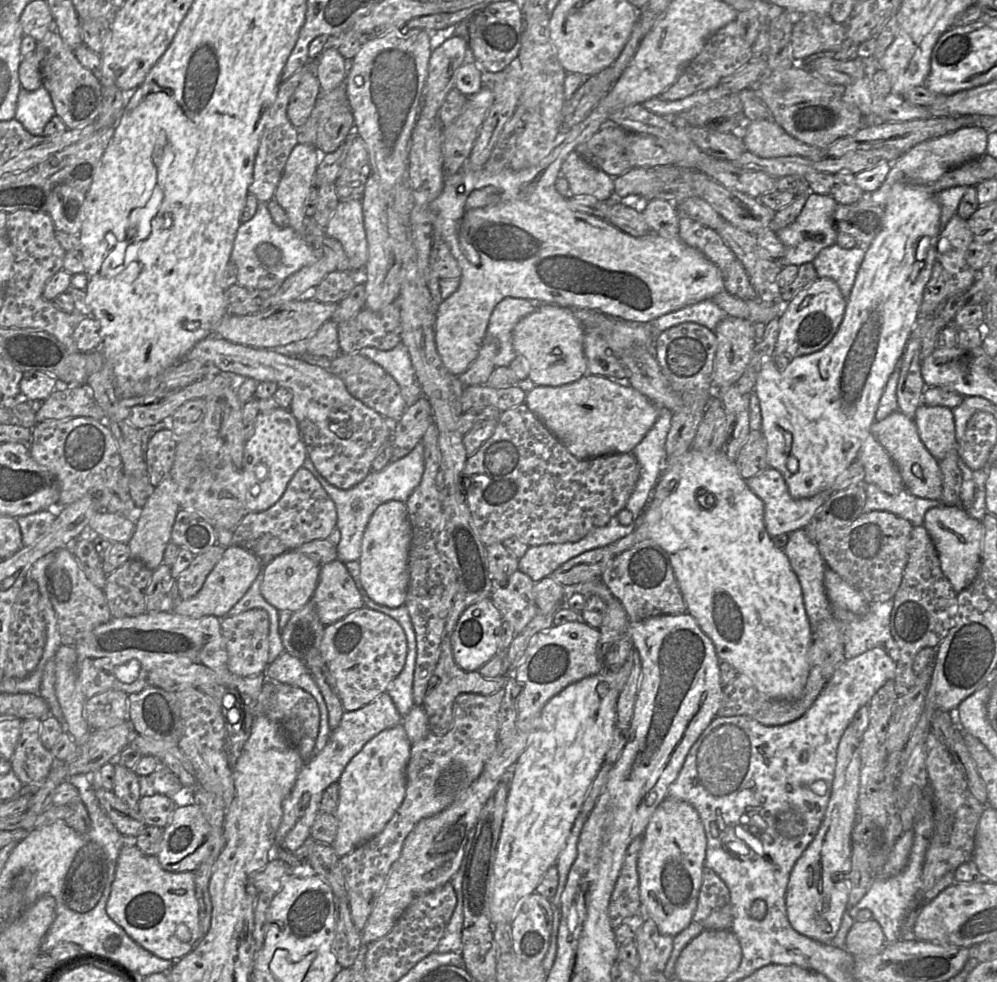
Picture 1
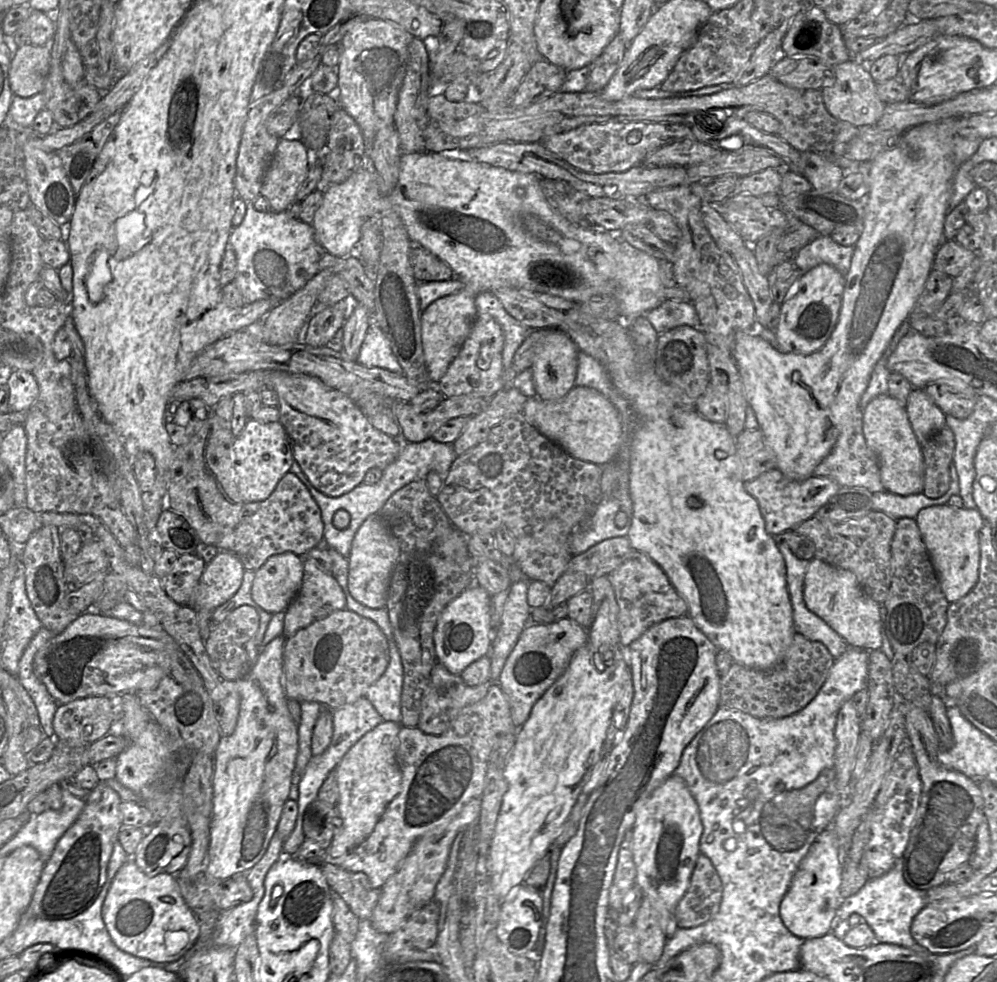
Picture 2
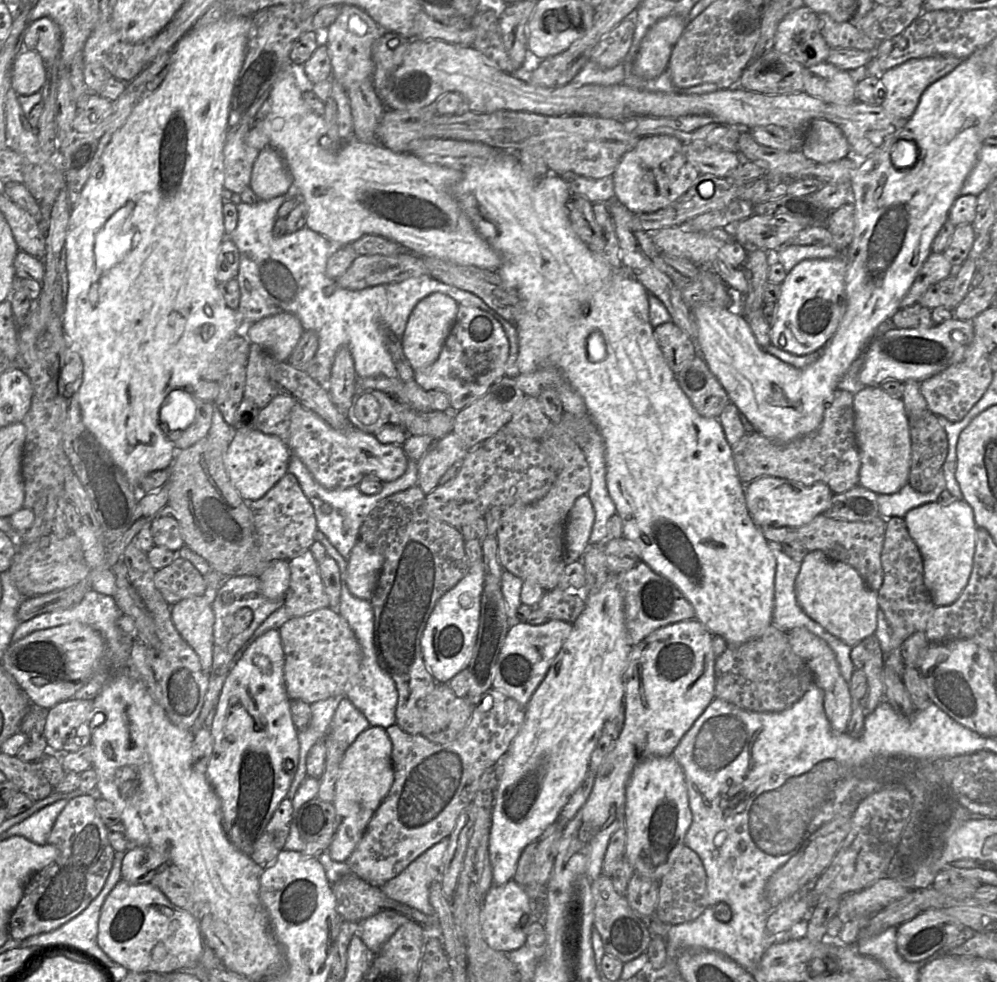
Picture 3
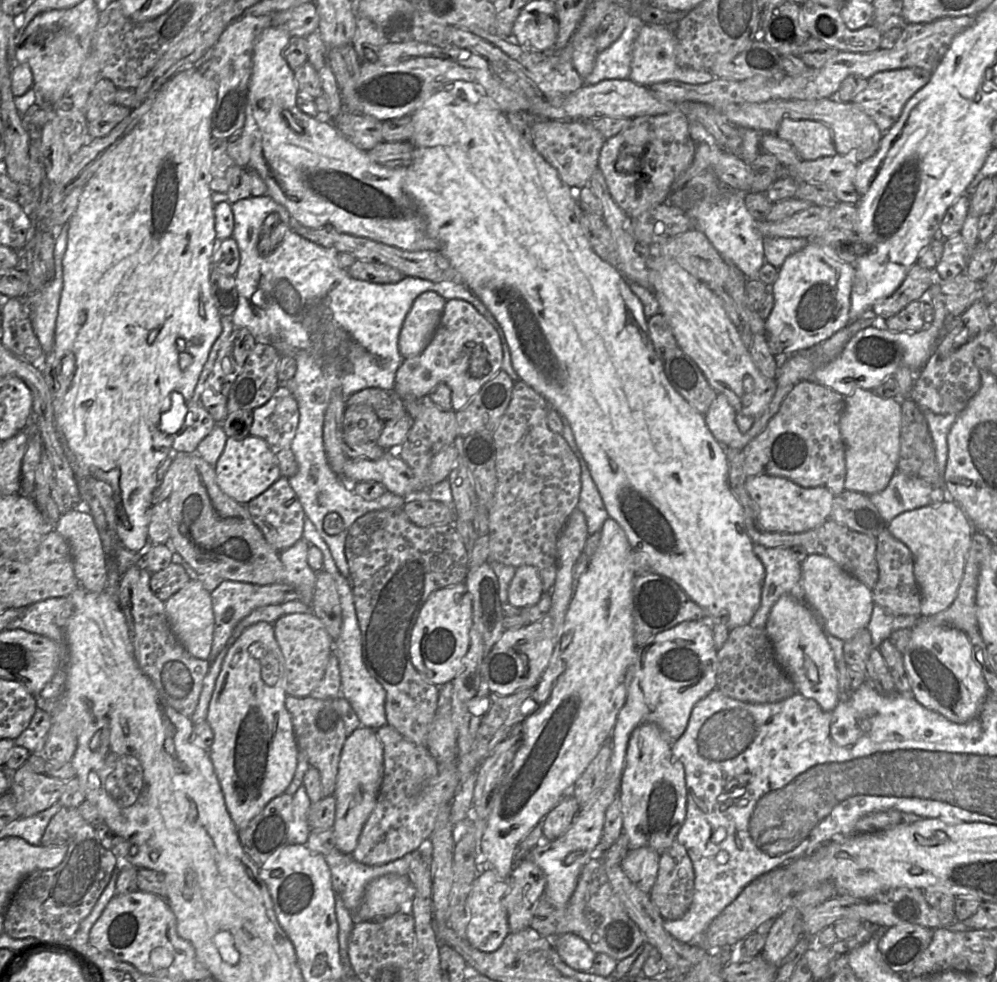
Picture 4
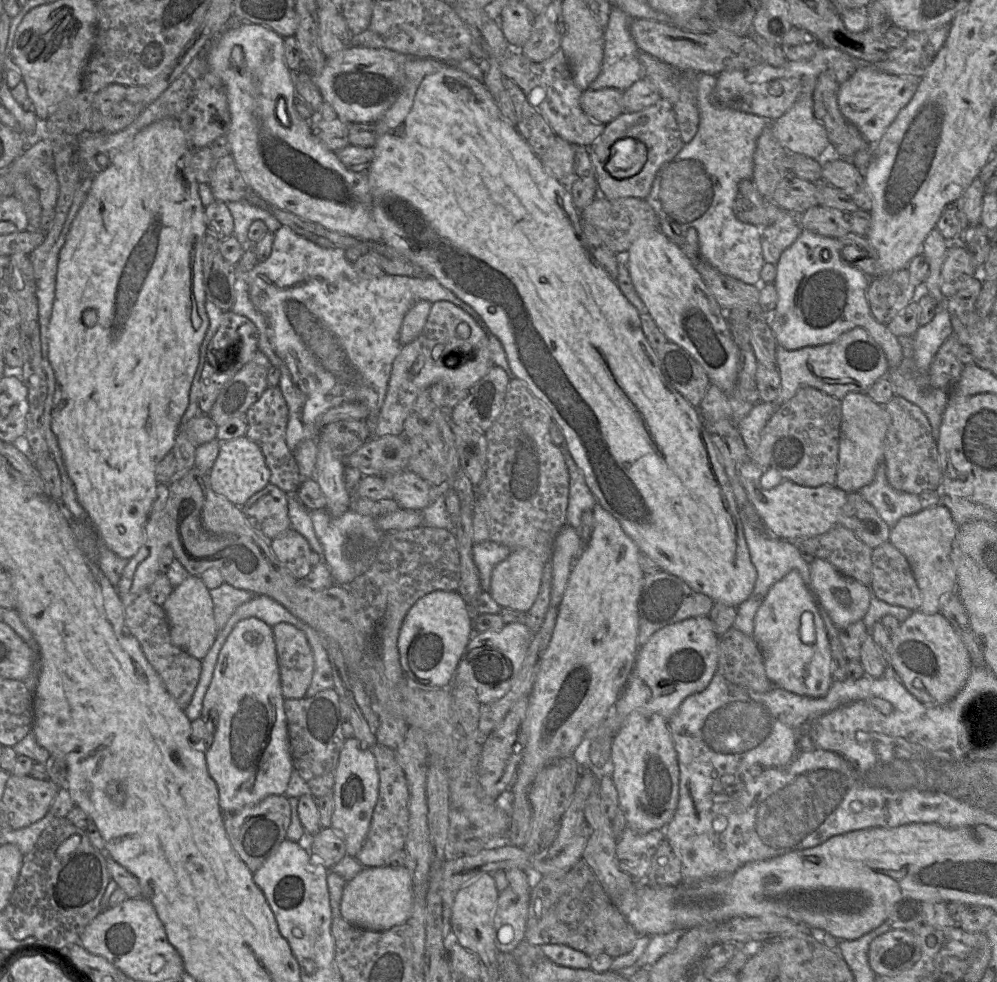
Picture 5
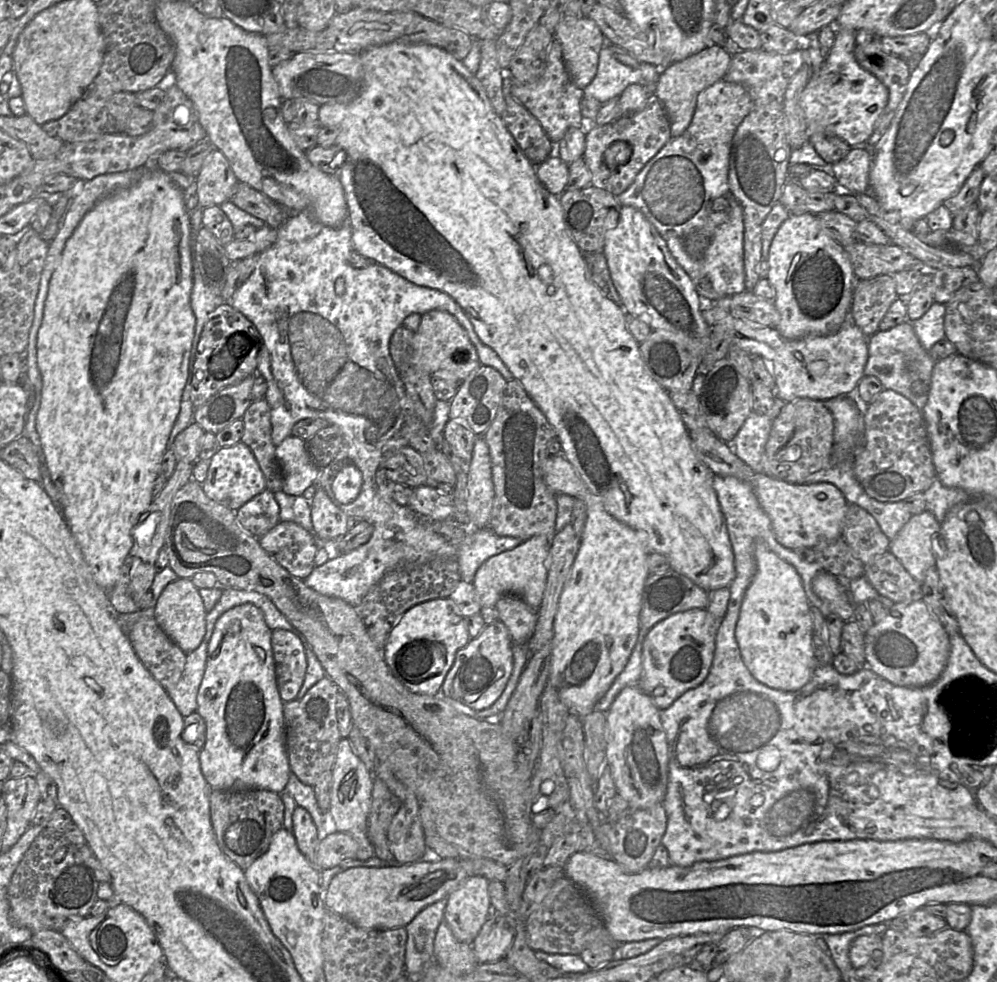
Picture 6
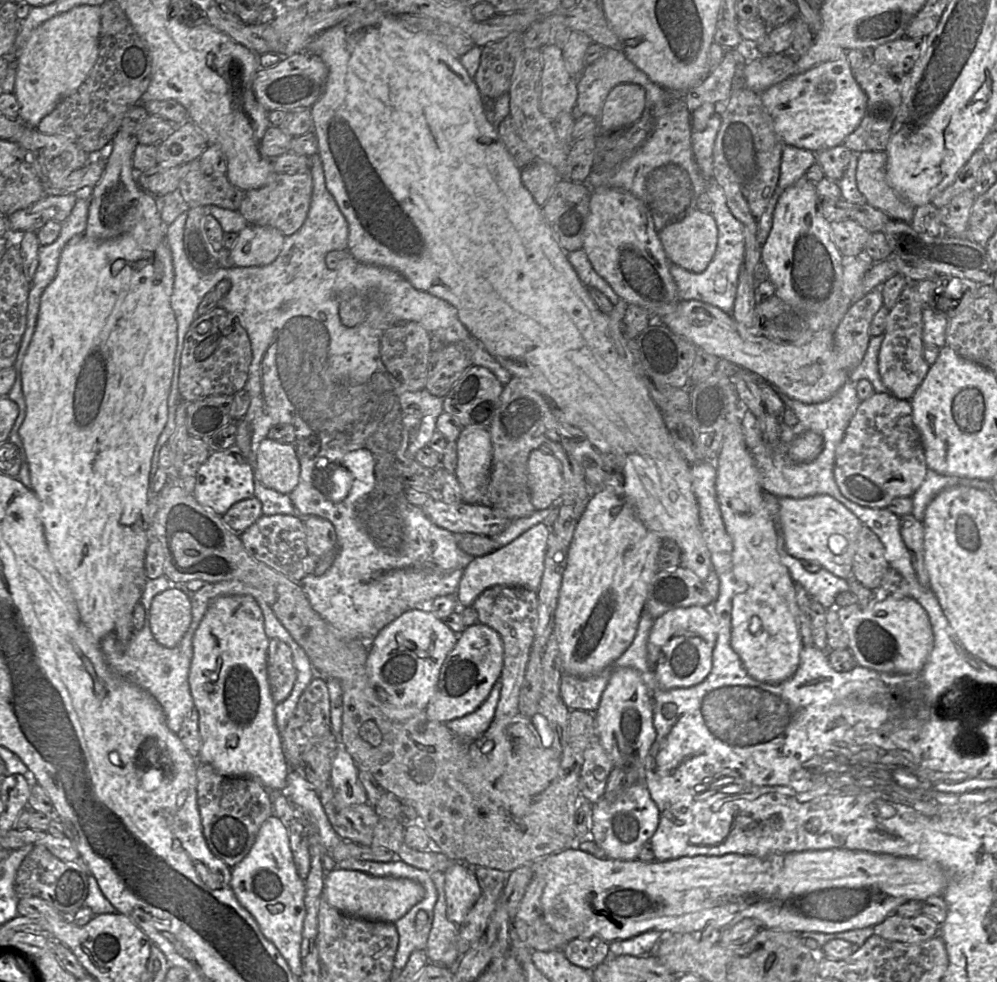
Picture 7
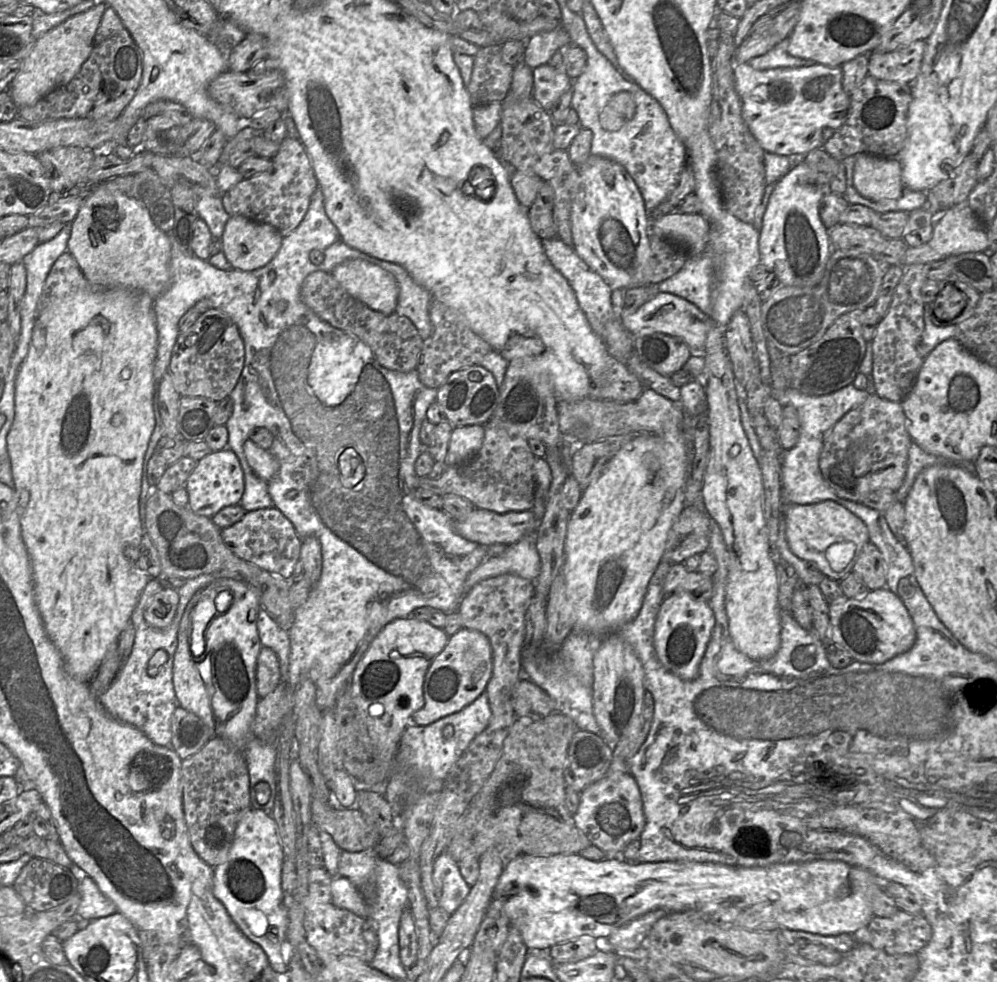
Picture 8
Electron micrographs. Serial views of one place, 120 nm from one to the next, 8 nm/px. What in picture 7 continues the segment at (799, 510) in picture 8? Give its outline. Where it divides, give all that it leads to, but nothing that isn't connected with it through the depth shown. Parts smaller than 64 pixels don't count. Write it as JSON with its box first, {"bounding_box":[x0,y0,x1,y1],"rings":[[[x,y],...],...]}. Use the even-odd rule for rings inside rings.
{"bounding_box":[779,494,863,579],"rings":[[[825,494],[779,498],[780,526],[785,551],[799,560],[815,561],[841,579],[852,578],[854,542],[863,523],[843,504]]]}

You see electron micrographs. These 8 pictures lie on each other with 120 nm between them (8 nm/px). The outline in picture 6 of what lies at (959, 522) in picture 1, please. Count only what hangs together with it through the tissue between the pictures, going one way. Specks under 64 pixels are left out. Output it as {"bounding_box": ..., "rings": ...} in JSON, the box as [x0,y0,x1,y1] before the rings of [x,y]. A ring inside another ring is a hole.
{"bounding_box":[890,510,941,583],"rings":[[[925,510],[912,515],[890,541],[891,553],[919,583],[924,581],[927,570],[936,564],[933,539],[939,534],[940,528],[941,523],[935,515]]]}

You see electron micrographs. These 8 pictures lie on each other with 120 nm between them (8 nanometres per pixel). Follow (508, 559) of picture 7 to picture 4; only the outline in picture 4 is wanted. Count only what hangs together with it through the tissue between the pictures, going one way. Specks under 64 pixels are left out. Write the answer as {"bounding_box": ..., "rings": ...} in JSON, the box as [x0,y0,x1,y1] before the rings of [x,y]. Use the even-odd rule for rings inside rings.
{"bounding_box":[508,565,543,609],"rings":[[[530,565],[516,568],[508,588],[508,603],[519,609],[535,605],[543,591],[538,570]]]}

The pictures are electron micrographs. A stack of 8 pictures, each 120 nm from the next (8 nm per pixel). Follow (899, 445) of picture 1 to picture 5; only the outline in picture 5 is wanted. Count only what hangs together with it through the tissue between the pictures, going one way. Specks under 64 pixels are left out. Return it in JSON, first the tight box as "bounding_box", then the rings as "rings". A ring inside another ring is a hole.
{"bounding_box":[836,392,890,493],"rings":[[[850,392],[841,399],[841,411],[836,486],[846,493],[858,492],[874,480],[877,468],[883,462],[884,441],[890,423],[890,415],[883,405],[874,402],[867,393],[857,392]]]}

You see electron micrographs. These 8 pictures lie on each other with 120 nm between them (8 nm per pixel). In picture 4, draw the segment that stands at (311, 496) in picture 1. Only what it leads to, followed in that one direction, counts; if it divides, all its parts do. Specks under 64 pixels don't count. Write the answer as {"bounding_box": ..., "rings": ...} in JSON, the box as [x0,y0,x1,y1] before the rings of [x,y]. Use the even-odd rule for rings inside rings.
{"bounding_box":[247,476,306,552],"rings":[[[281,476],[266,491],[251,500],[247,504],[247,509],[266,541],[278,552],[288,549],[303,539],[306,515],[297,494],[290,485],[289,478]]]}

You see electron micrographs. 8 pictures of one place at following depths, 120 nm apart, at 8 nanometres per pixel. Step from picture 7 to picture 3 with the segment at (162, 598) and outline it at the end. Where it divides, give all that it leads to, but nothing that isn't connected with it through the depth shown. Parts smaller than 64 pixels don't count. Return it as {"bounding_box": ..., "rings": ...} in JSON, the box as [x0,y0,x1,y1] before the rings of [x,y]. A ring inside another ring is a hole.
{"bounding_box":[171,596,214,673],"rings":[[[203,596],[186,598],[171,606],[172,622],[182,637],[182,639],[194,650],[197,654],[203,670],[208,673],[212,666],[213,654],[213,626],[214,626],[214,612],[212,606],[207,603]]]}

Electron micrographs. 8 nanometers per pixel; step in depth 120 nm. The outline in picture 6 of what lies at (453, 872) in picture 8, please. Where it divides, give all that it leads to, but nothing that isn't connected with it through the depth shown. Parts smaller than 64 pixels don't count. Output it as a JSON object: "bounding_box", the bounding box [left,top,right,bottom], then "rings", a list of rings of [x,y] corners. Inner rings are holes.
{"bounding_box":[445,876,492,944],"rings":[[[470,876],[448,896],[445,920],[457,940],[472,944],[492,913],[489,880]]]}

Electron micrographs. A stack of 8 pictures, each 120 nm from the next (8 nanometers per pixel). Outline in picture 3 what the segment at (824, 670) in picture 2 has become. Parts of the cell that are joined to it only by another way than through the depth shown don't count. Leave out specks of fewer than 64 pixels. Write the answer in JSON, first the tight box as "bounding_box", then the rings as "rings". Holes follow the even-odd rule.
{"bounding_box":[715,624,813,712],"rings":[[[772,624],[756,638],[728,644],[715,663],[715,697],[754,712],[783,711],[799,701],[813,684],[813,673],[793,652],[787,632]]]}

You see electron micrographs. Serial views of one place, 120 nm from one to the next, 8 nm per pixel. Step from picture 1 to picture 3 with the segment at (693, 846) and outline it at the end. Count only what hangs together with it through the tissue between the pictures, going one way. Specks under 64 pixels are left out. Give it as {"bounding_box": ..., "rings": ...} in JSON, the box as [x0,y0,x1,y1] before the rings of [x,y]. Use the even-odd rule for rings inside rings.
{"bounding_box":[625,757,691,882],"rings":[[[651,757],[639,762],[626,787],[625,803],[625,857],[634,872],[659,882],[684,848],[691,823],[684,772],[674,757]]]}

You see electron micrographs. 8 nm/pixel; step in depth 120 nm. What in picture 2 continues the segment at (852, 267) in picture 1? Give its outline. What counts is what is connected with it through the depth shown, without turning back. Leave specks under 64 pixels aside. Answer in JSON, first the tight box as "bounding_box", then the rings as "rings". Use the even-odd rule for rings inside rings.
{"bounding_box":[791,235,853,277],"rings":[[[820,235],[799,249],[791,261],[802,273],[819,264],[829,264],[845,277],[850,269],[853,253],[853,246],[841,246],[829,236]]]}

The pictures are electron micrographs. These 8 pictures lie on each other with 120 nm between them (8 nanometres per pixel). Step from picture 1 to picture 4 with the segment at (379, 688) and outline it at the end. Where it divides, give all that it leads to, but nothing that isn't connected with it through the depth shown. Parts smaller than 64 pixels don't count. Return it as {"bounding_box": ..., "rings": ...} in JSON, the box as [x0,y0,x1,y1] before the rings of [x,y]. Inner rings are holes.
{"bounding_box":[273,612,335,696],"rings":[[[313,612],[285,615],[273,625],[276,640],[284,657],[287,695],[310,696],[324,677],[327,664],[334,652],[335,641]]]}

